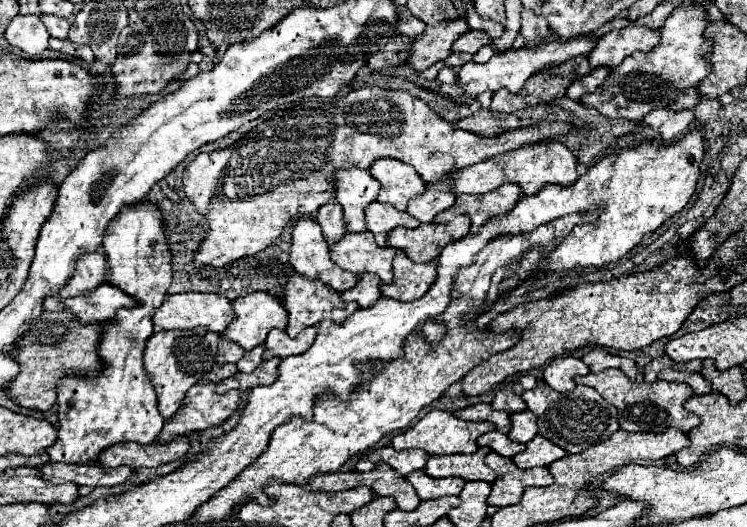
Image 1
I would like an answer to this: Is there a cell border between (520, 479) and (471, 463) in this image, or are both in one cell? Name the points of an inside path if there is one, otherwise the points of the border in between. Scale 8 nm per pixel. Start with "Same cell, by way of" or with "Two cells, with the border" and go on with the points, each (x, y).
Two cells, with the border (491, 483), (494, 483), (496, 473), (485, 463), (485, 459), (493, 451)

